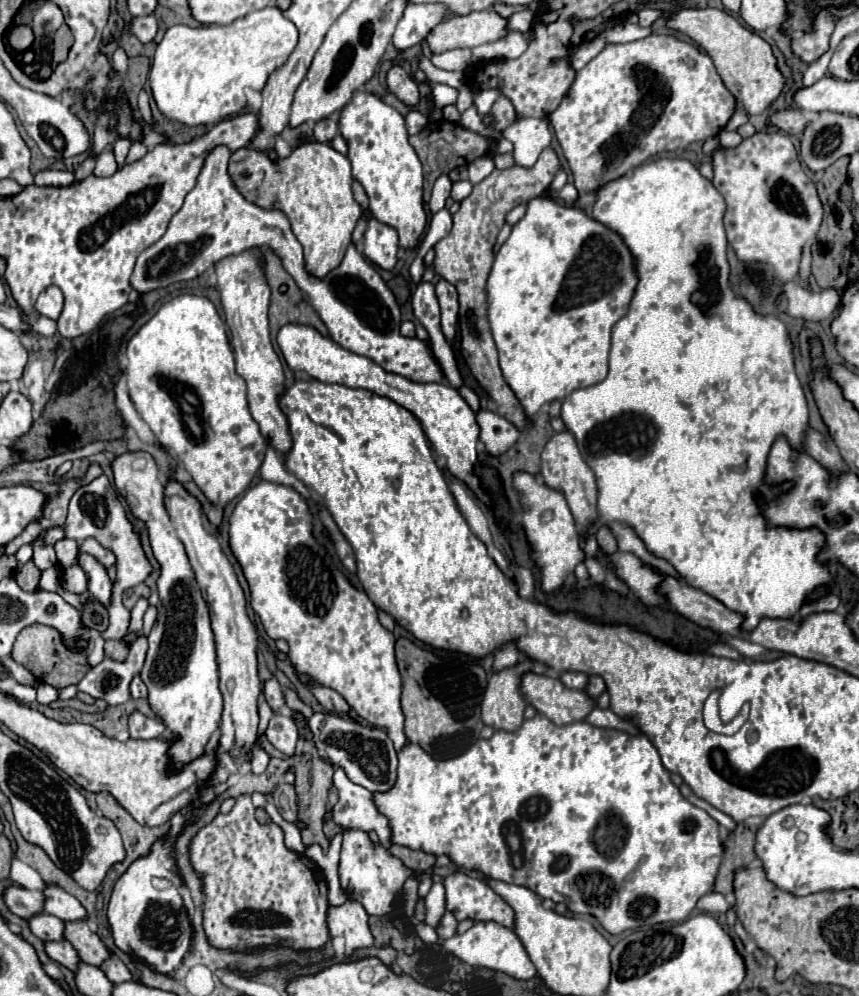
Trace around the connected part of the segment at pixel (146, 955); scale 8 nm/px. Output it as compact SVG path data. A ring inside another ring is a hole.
M169 834L165 840L153 844L149 856L143 856L131 864L131 868L117 880L113 888L107 912L115 944L135 960L145 962L151 970L161 974L171 974L191 946L191 922L177 890L181 878L171 872L171 866L175 866L173 842L175 838ZM153 878L165 878L173 886L159 890L153 886Z

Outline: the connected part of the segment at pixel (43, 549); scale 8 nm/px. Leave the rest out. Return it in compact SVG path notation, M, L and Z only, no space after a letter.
M37 538L37 540L33 542L33 548L35 548L35 552L33 552L33 562L35 562L35 566L37 566L39 570L47 570L47 568L51 568L51 566L57 564L57 556L55 556L53 546L43 546L41 538Z

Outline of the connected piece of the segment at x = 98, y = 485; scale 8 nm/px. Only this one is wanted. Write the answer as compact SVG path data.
M99 476L93 482L79 486L69 502L69 516L65 522L65 538L73 538L73 540L83 540L87 536L93 536L99 544L103 544L105 548L113 550L117 556L117 578L113 582L113 594L109 600L109 625L107 630L103 632L103 638L122 639L126 634L130 623L130 611L127 610L121 598L123 592L127 588L133 588L137 584L141 584L149 572L151 572L151 564L145 558L145 552L139 544L139 536L133 532L133 526L129 524L127 516L125 516L125 508L121 506L121 502L117 500L117 494L113 492L107 476Z

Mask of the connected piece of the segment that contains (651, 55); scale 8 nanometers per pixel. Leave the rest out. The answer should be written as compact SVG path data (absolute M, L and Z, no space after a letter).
M651 34L627 44L607 44L585 68L581 68L581 72L577 72L573 86L549 120L575 176L575 186L579 194L585 194L627 174L649 156L681 150L691 142L715 138L727 126L733 112L735 98L725 88L705 52L673 36Z

